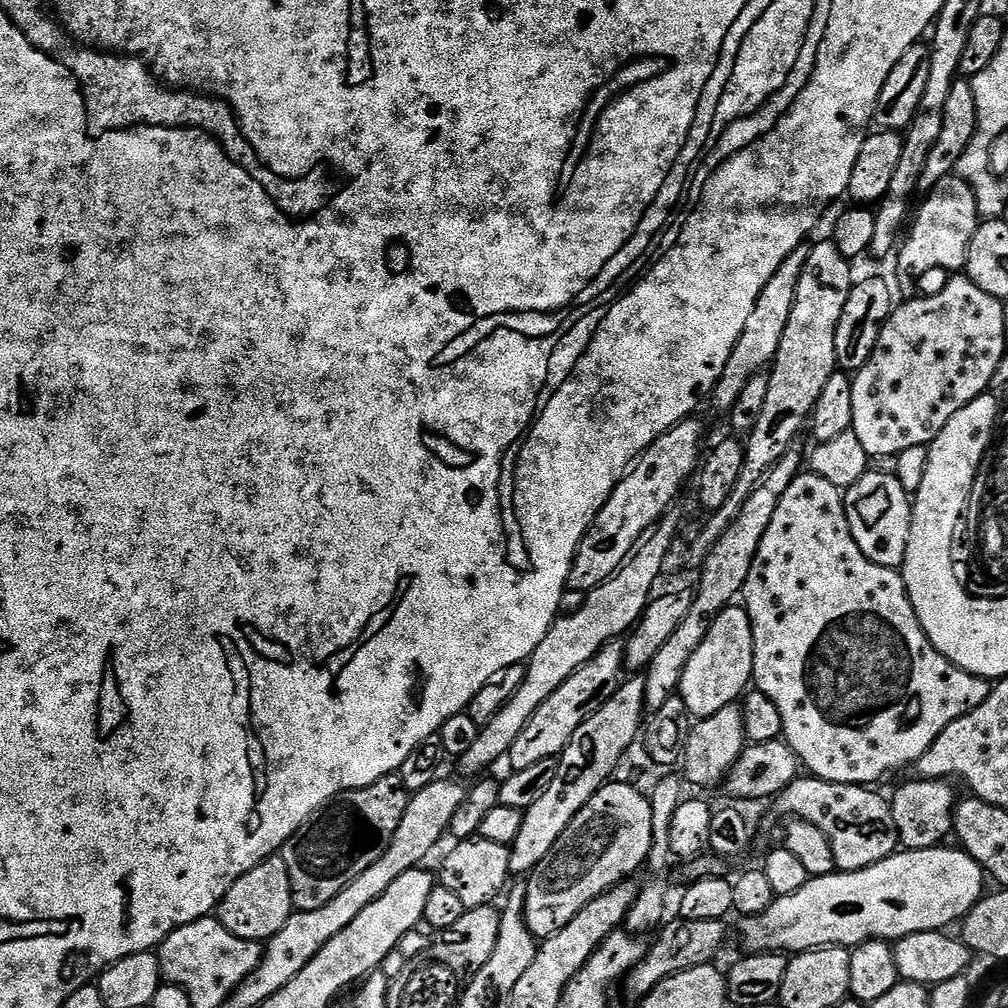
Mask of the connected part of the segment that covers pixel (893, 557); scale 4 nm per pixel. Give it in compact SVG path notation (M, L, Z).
M869 470L846 489L843 497L852 537L854 542L858 542L862 554L878 566L899 569L906 558L913 506L910 493L904 489L900 479L891 471Z

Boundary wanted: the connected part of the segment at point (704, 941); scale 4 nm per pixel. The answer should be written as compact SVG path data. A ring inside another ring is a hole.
M679 918L669 919L659 929L656 942L651 944L650 949L642 962L634 966L626 977L628 992L635 998L643 998L658 986L666 978L678 974L682 970L690 970L694 966L713 963L728 936L727 923L724 920L707 920L706 922L694 922L693 920L682 920Z

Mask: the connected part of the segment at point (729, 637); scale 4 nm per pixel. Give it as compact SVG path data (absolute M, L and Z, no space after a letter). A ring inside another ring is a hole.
M743 606L724 608L722 614L714 618L714 626L710 626L706 638L702 638L702 646L698 646L690 662L686 662L678 695L693 717L718 714L718 710L722 710L727 704L737 703L745 695L746 689L753 683L753 662L754 638L748 609Z

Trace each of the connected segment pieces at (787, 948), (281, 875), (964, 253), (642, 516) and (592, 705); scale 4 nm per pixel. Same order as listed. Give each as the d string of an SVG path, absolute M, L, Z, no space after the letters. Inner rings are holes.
M937 846L934 848L923 848L922 850L897 850L888 856L882 862L878 862L869 868L863 868L857 872L841 872L839 870L831 872L829 876L813 876L808 879L806 886L802 886L802 890L794 890L794 894L789 896L777 896L773 900L772 905L766 910L759 912L757 916L743 917L744 925L740 928L740 936L744 939L744 944L749 953L757 952L778 952L781 954L795 954L797 952L808 952L811 948L830 948L839 946L849 950L858 944L865 944L867 940L883 940L885 942L895 942L904 936L909 936L915 932L939 932L947 929L947 924L963 921L968 915L968 911L972 909L985 895L984 880L986 881L986 873L982 865L977 862L968 852L961 850L959 847L948 848L949 846Z
M283 855L269 856L268 859L254 866L220 900L218 919L230 934L243 940L258 940L267 942L274 934L278 934L292 916L294 905L292 902L292 879L290 870L286 870Z
M953 174L944 180L938 181L927 193L924 205L920 208L920 213L911 221L912 233L903 241L900 252L900 268L908 276L924 276L927 272L932 272L935 268L956 268L952 270L960 270L967 265L968 251L970 250L970 242L976 233L976 225L978 223L978 213L976 210L976 195L974 190L959 176Z
M697 418L678 422L666 434L659 436L645 452L640 453L635 464L617 481L606 506L590 526L576 551L570 570L568 588L587 594L606 581L622 567L646 534L664 519L676 495L688 479L693 479L702 460L700 447L704 444L704 424Z
M620 642L605 646L593 660L570 674L570 678L566 678L566 682L562 682L562 686L558 686L558 690L554 690L554 694L550 694L550 698L542 702L542 706L538 706L534 718L526 722L522 734L514 738L514 746L507 754L506 760L507 763L512 763L512 772L527 770L537 762L542 762L542 758L559 757L565 746L574 738L578 726L582 726L582 722L586 722L586 718L595 714L620 688L626 672L624 647Z

